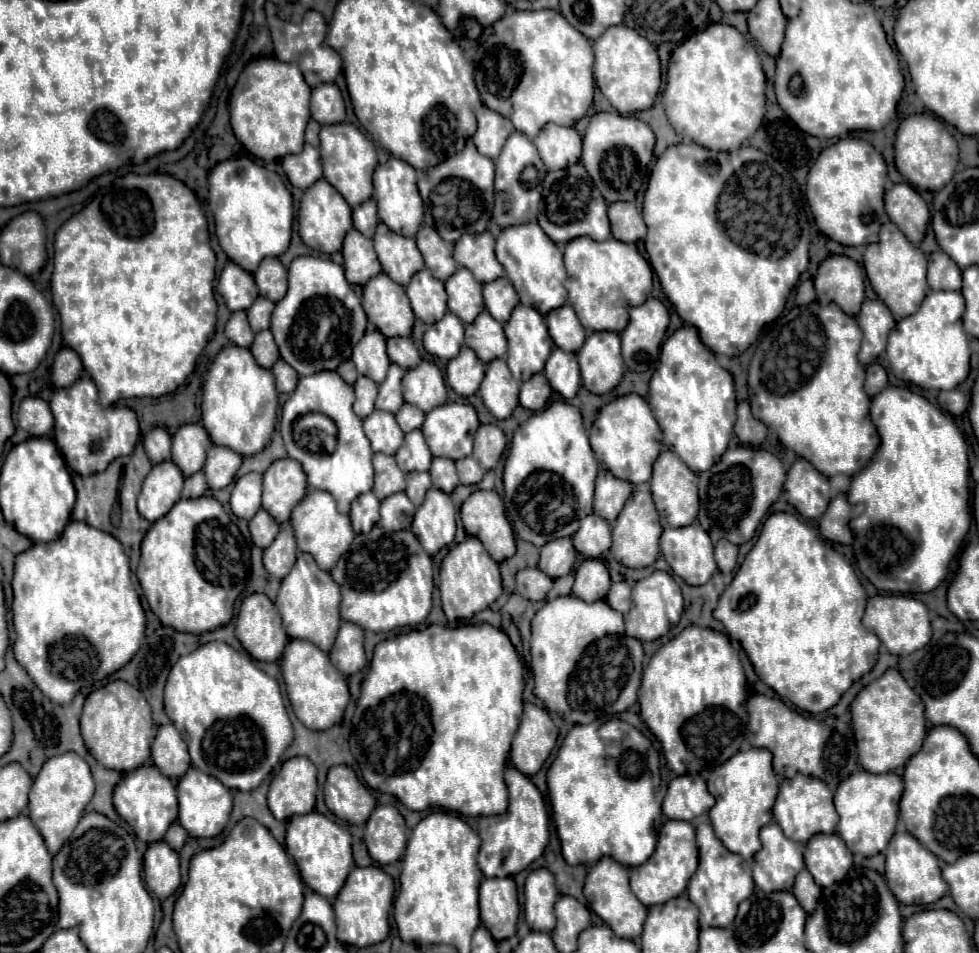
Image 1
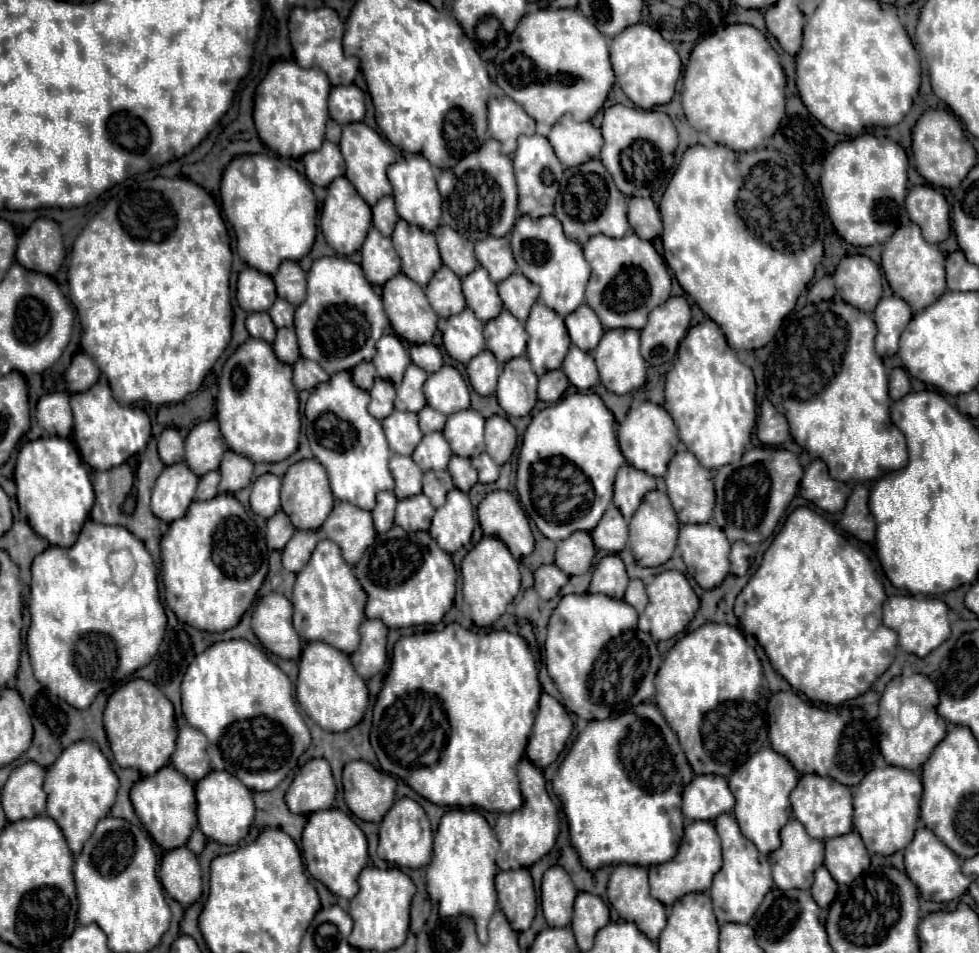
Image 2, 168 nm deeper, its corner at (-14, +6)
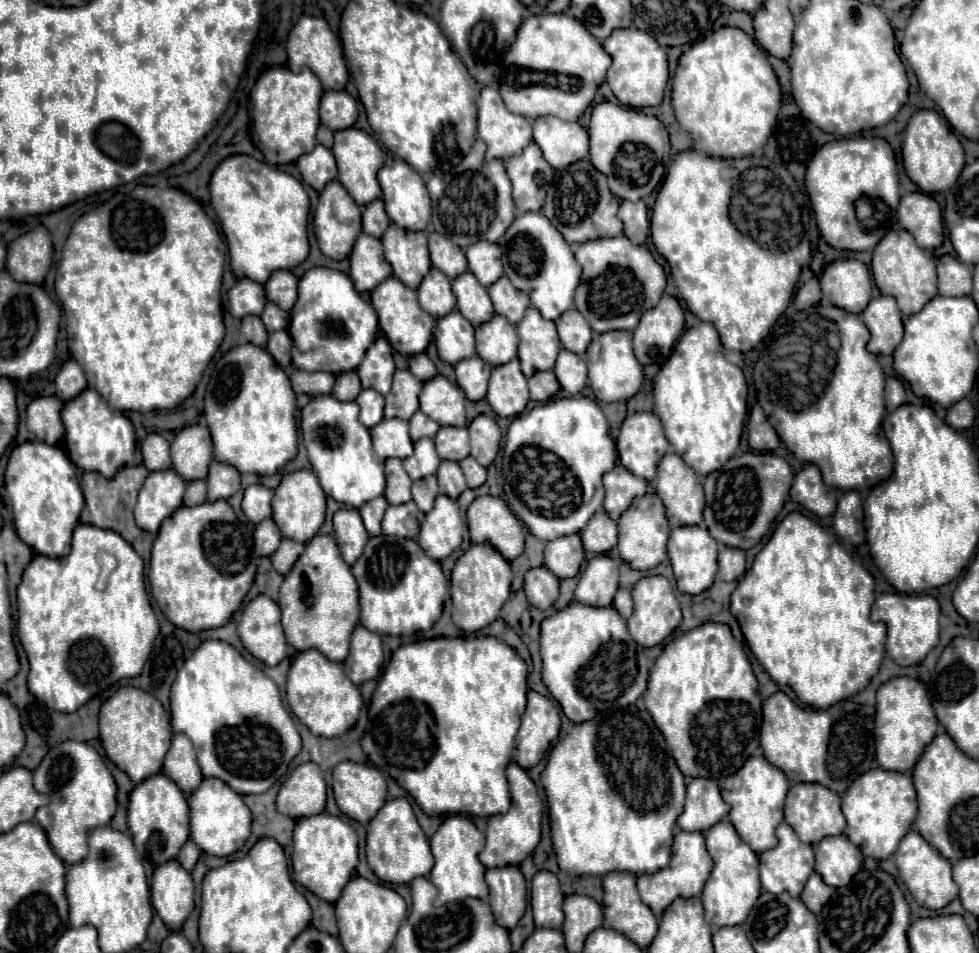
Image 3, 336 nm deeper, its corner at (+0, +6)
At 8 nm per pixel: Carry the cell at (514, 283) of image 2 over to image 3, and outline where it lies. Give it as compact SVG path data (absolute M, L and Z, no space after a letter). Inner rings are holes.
M506 276L496 280L496 284L488 286L488 292L492 296L492 304L496 308L496 314L508 318L510 324L520 322L524 316L524 310L530 306L528 294L514 288Z

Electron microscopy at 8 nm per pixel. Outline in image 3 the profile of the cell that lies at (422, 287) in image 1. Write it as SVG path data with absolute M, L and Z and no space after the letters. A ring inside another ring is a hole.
M430 268L428 276L424 276L418 288L418 302L432 318L446 316L456 308L456 298L450 290L450 280L438 268Z

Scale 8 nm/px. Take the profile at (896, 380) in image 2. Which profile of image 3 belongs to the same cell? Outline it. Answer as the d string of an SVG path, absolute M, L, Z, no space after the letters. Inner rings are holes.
M896 376L886 378L886 388L884 388L884 392L886 392L886 410L888 410L888 412L896 410L898 406L902 406L902 404L906 402L904 386L902 386L902 382L900 382Z

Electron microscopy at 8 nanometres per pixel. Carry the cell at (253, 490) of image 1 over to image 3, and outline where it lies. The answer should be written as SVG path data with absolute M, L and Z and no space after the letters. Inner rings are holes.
M252 484L244 490L242 510L252 524L258 524L260 520L272 516L272 506L270 506L272 496L274 492L262 484Z

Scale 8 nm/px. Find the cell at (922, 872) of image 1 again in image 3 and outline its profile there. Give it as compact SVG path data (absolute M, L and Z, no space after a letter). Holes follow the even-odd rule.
M910 830L904 836L904 840L900 840L894 858L896 858L896 866L898 866L902 882L906 884L906 888L910 890L910 894L914 896L914 900L920 906L938 910L938 908L944 908L950 900L954 900L958 896L958 888L952 878L950 862L944 856L940 856L940 852L936 852L936 848L932 848L918 832Z

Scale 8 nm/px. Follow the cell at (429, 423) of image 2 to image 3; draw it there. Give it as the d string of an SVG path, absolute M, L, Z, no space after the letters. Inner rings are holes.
M420 410L412 416L412 420L408 420L408 424L410 424L410 436L412 436L412 440L424 438L424 436L434 438L436 432L438 432L438 428L440 428L440 424L436 424L432 418L428 418Z

